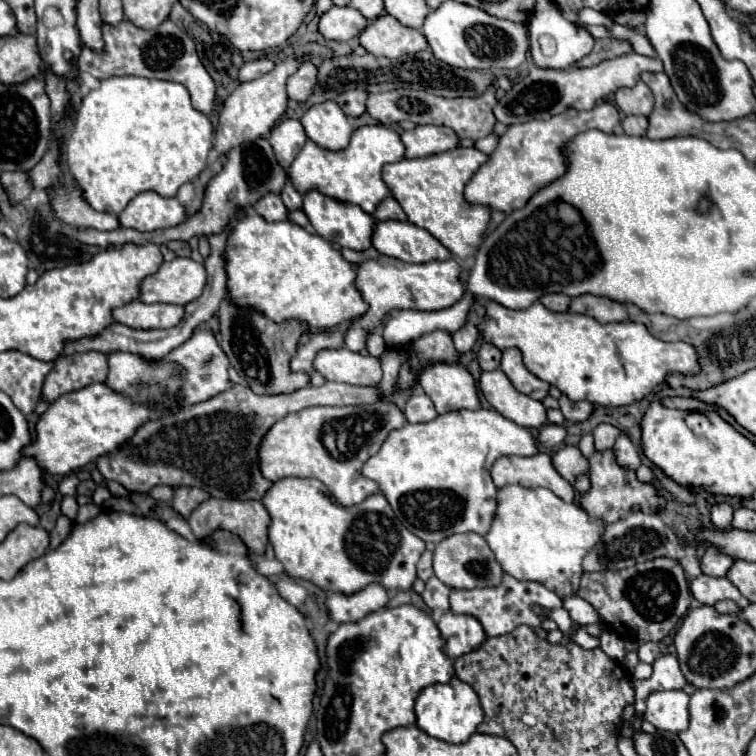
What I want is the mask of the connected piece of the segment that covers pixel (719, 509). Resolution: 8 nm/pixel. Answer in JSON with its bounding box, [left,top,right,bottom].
[711,504,733,530]

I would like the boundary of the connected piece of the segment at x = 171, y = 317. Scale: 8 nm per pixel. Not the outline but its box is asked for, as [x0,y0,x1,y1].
[113,302,185,328]

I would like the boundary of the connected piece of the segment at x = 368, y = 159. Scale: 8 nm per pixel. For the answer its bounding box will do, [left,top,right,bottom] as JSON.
[287,124,405,214]

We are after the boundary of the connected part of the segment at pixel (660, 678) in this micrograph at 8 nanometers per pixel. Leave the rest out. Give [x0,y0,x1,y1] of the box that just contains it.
[621,654,687,738]

